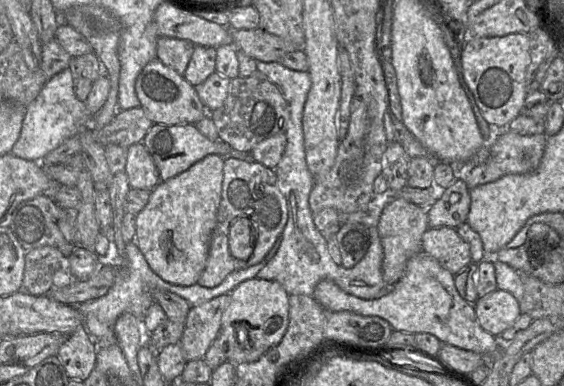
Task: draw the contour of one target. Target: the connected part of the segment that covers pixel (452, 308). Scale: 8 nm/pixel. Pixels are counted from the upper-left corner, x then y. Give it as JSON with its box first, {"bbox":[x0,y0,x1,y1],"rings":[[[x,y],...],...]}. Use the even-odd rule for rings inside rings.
{"bbox":[312,252,498,355],"rings":[[[420,252],[411,257],[403,276],[387,295],[373,300],[363,300],[344,292],[332,280],[321,280],[312,297],[327,311],[350,311],[363,316],[378,316],[391,325],[393,330],[430,333],[442,343],[483,355],[497,351],[498,337],[484,330],[476,316],[474,304],[463,299],[456,289],[454,275],[435,258]]]}

